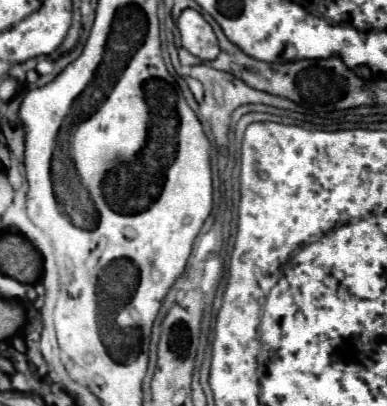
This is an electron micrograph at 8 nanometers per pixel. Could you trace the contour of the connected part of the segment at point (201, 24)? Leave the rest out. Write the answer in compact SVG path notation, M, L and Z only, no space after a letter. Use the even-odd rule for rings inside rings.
M184 9L178 19L178 29L182 35L182 47L202 61L212 61L218 57L218 39L208 25L208 21L194 9Z

